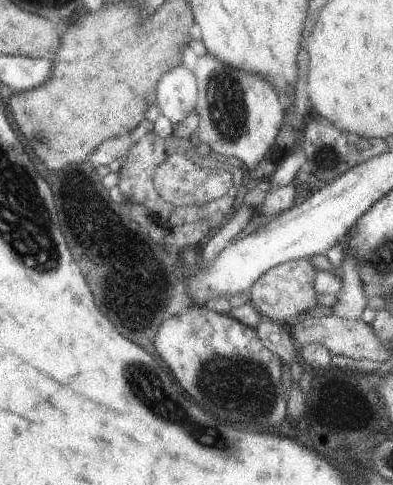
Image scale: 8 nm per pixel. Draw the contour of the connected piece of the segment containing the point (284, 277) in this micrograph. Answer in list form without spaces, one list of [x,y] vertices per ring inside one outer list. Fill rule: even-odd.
[[[295,258],[270,267],[257,278],[247,290],[247,303],[254,307],[262,317],[271,318],[280,323],[302,317],[305,311],[315,305],[316,293],[313,290],[315,269],[309,264],[308,258]]]

